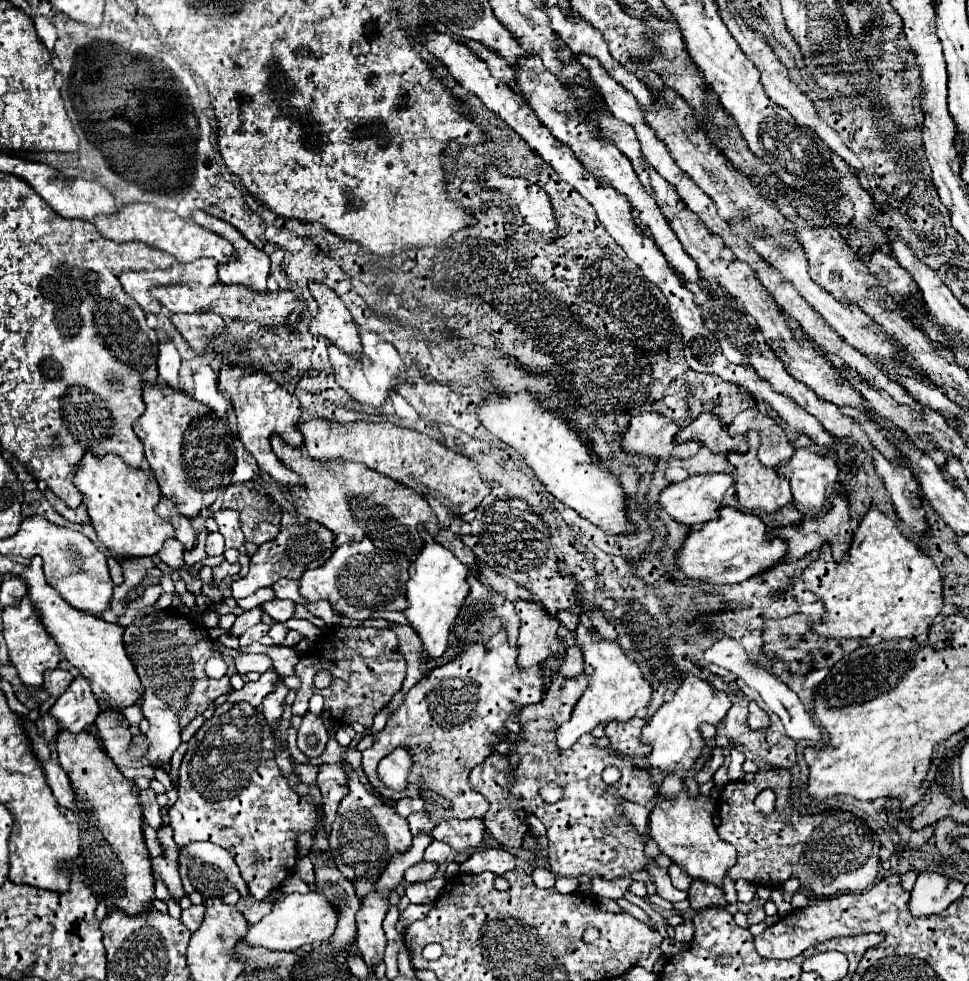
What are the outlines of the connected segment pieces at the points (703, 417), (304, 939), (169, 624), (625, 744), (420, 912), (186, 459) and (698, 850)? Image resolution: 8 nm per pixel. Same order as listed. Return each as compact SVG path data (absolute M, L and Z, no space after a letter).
M701 413L693 423L689 423L677 433L679 443L689 441L689 439L699 439L701 445L717 453L719 451L729 453L731 449L739 453L747 451L745 435L727 435L727 425L719 423L719 417L711 413Z
M309 891L305 895L289 893L277 899L273 911L267 917L263 917L261 923L249 927L247 943L265 947L269 951L295 951L305 943L329 939L337 927L337 921L339 921L339 913L335 911L335 905L329 903L321 893L317 891Z
M151 607L149 613L145 613L143 617L135 619L131 625L125 627L125 633L123 633L123 645L125 645L125 651L129 655L129 659L133 661L135 669L137 669L137 675L139 679L143 681L143 687L145 687L145 697L143 697L143 705L141 705L141 711L145 715L145 719L149 721L149 731L147 731L147 741L149 741L149 751L147 751L147 759L149 761L169 761L171 755L175 753L175 749L181 745L181 727L185 727L191 719L203 715L203 711L223 693L229 693L231 691L231 683L229 683L229 677L235 671L235 663L231 657L223 657L229 665L227 669L227 675L221 679L221 681L215 681L211 677L207 677L205 673L205 663L207 659L215 657L217 653L211 649L211 641L205 639L205 635L193 635L193 629L197 627L197 623L193 619L189 619L187 615L181 615L173 609L157 609L157 607Z
M639 717L629 719L625 723L610 722L605 727L605 735L609 738L610 745L627 757L649 755L651 747L640 741L641 730L646 724L647 721Z
M409 905L409 907L407 907L407 909L401 913L401 917L399 917L397 931L399 931L399 933L405 933L405 929L407 929L407 927L409 927L413 921L425 919L431 907L433 907L433 905Z
M143 383L143 401L147 409L145 415L133 423L133 431L145 445L145 457L151 465L151 471L157 477L161 493L167 499L171 499L185 517L197 517L199 511L215 503L221 489L225 489L231 483L233 467L237 463L237 455L233 447L235 435L231 433L227 419L219 417L207 405L195 401L185 391L173 389L165 383Z
M667 775L657 791L657 801L649 815L649 829L661 853L669 855L673 863L683 867L693 879L703 879L707 883L721 887L727 869L737 859L737 851L731 843L719 839L719 833L713 825L715 807L717 807L715 799L707 795L691 799L685 783L677 775Z

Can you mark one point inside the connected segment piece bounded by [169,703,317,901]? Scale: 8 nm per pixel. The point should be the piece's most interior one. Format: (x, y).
(231, 792)

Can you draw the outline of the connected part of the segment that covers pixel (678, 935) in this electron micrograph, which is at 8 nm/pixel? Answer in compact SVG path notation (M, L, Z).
M685 919L681 925L675 927L675 939L677 939L677 941L685 941L685 943L689 943L689 941L693 939L693 933L695 933L693 919Z

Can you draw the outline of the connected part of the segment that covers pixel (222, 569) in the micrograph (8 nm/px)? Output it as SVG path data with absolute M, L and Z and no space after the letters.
M224 561L219 566L215 567L214 585L219 585L221 580L227 576L239 573L240 569L241 566L239 563L229 564L227 561Z

